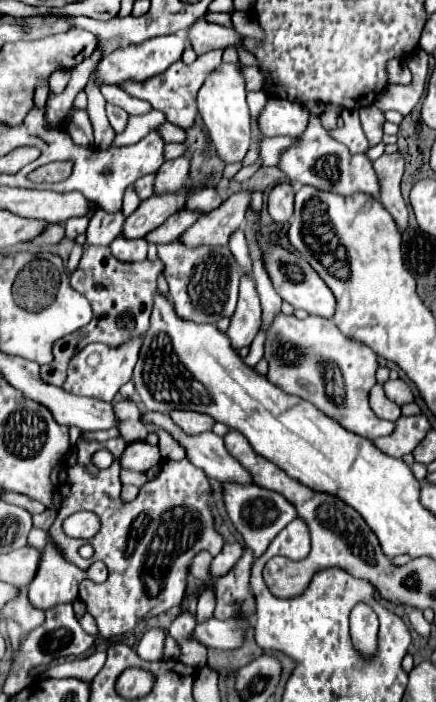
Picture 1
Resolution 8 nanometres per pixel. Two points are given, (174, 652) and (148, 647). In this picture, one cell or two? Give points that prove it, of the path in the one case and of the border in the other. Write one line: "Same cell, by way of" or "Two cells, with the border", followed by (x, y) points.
Two cells, with the border (162, 659), (165, 639), (164, 630)

